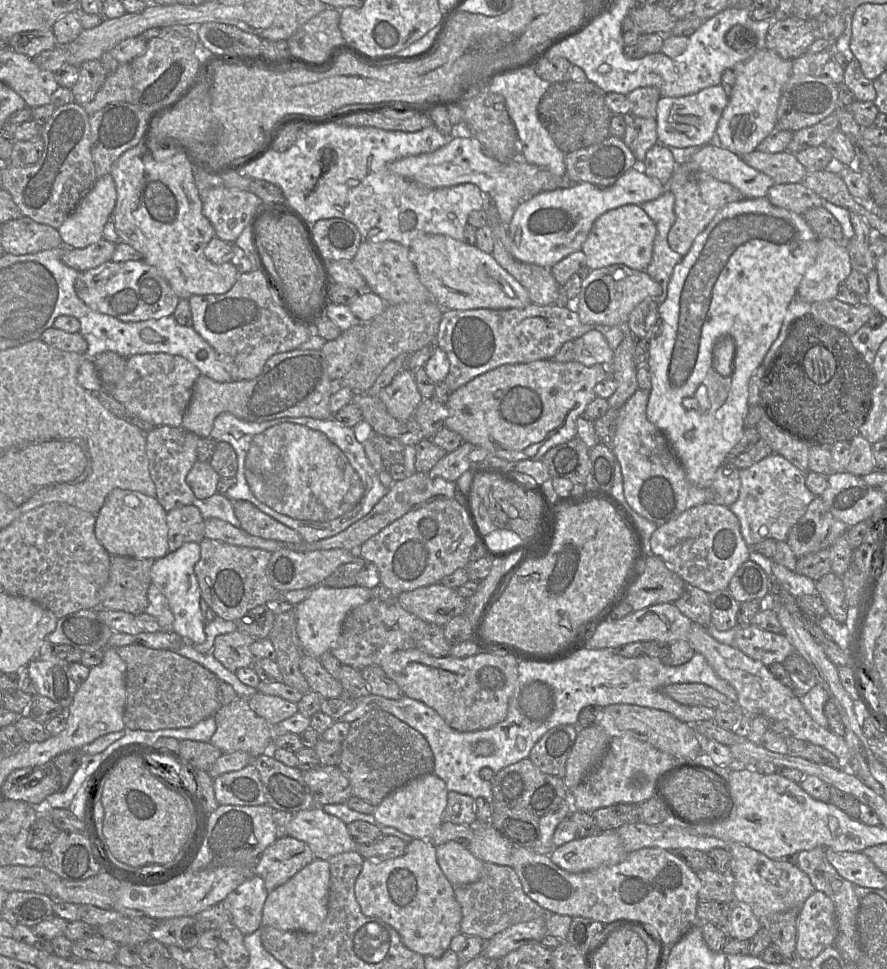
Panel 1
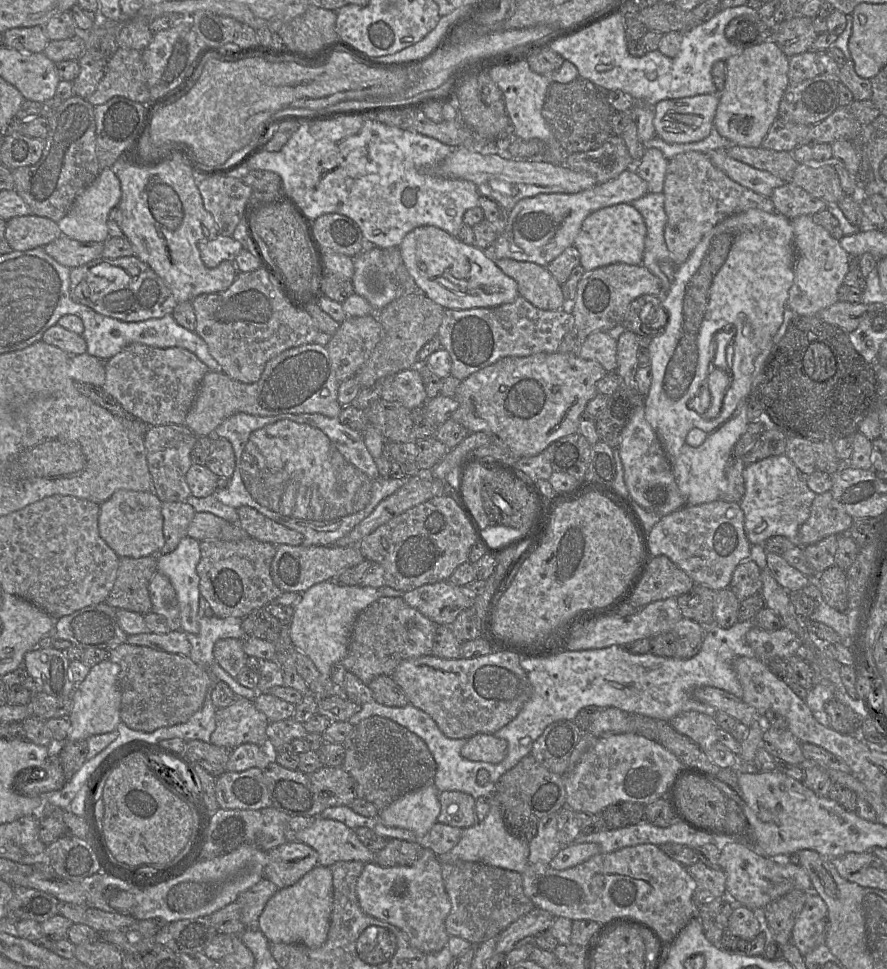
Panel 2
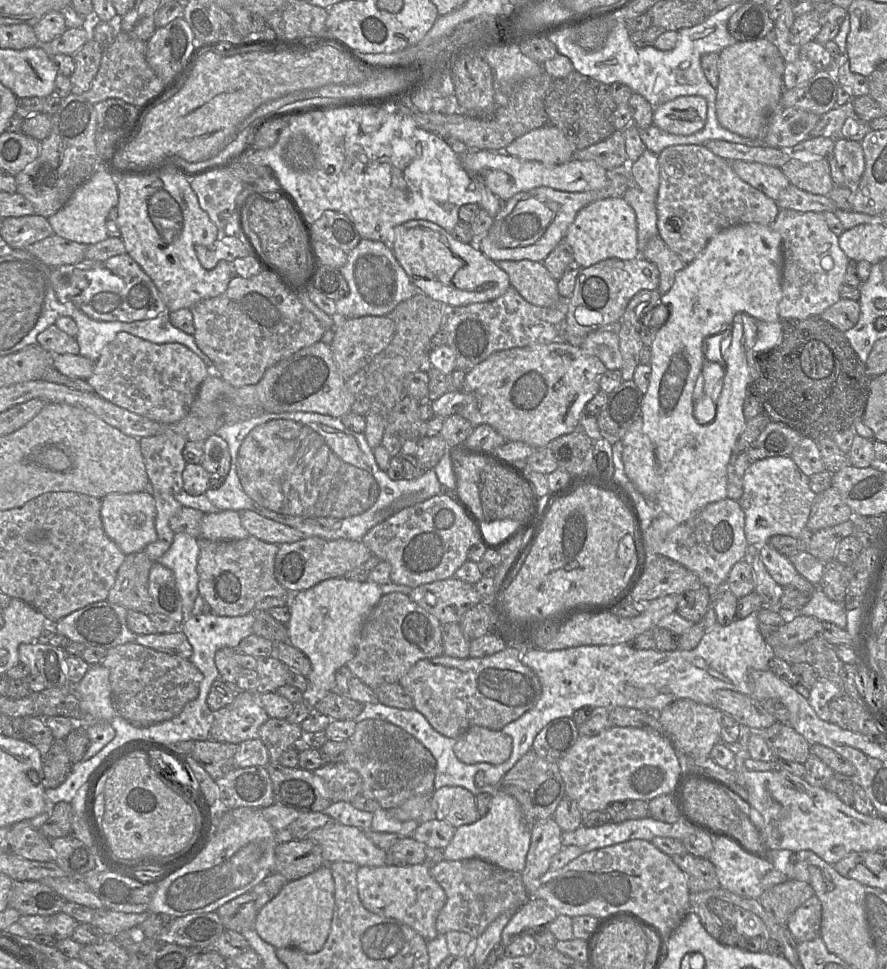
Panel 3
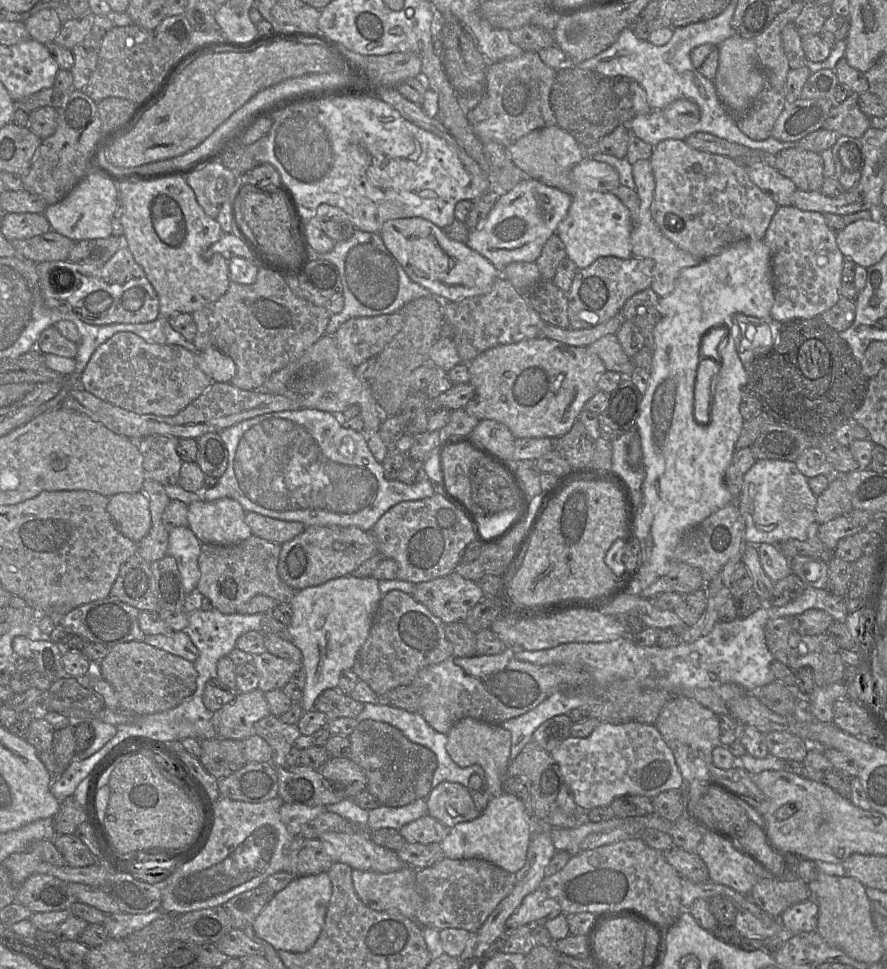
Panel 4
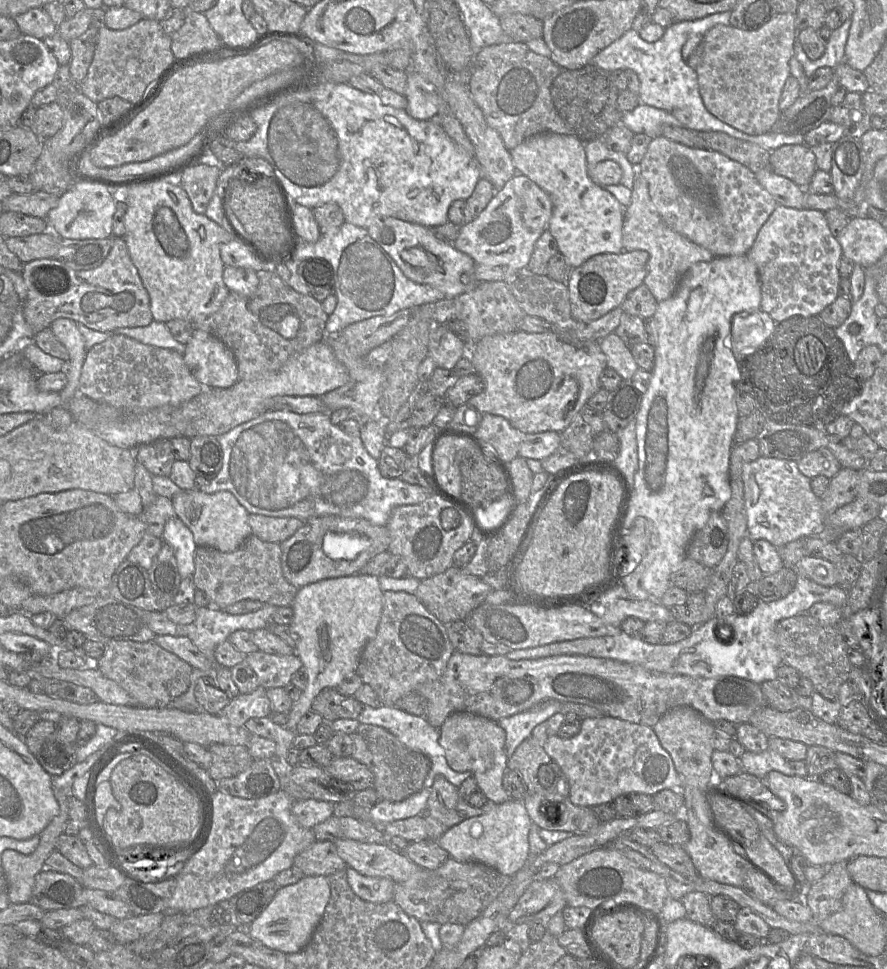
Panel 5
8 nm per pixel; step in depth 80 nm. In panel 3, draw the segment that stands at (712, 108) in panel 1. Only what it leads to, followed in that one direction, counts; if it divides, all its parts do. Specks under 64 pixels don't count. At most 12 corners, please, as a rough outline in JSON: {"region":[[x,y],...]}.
{"region":[[681,96],[654,108],[653,124],[690,135],[706,122],[707,102]]}

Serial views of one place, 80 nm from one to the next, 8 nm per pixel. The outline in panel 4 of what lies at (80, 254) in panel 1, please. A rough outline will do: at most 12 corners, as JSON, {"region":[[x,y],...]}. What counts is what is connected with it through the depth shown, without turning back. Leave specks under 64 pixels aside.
{"region":[[50,230],[11,241],[34,263],[68,260],[74,241]]}

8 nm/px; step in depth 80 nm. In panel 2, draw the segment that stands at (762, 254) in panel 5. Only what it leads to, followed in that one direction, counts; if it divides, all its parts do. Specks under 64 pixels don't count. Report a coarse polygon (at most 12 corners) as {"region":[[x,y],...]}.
{"region":[[811,215],[791,219],[787,307],[817,315],[839,301],[850,255]]}

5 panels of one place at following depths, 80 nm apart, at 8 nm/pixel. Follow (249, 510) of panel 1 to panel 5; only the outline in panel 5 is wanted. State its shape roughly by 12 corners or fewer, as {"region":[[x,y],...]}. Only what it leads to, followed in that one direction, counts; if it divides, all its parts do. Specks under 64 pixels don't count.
{"region":[[249,514],[252,534],[282,543],[305,521]]}

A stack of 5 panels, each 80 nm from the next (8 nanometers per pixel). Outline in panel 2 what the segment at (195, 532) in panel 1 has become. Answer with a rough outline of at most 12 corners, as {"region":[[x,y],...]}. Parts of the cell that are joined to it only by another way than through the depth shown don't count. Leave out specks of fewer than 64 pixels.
{"region":[[186,502],[161,506],[164,546],[172,552],[196,511]]}

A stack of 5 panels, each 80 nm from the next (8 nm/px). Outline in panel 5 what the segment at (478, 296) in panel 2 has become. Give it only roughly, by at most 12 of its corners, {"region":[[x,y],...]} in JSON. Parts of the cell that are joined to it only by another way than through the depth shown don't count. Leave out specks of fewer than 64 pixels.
{"region":[[394,217],[367,227],[406,277],[446,298],[478,284],[474,260],[428,227]]}

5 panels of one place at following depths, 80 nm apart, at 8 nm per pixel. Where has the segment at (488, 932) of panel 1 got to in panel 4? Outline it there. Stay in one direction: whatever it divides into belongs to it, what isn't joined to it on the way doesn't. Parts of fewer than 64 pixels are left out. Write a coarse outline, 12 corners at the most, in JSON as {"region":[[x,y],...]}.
{"region":[[481,858],[417,869],[422,928],[476,933],[516,875]]}

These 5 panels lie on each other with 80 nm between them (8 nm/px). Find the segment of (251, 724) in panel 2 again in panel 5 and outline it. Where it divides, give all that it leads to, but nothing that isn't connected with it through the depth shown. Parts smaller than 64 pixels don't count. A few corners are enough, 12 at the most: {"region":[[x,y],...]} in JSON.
{"region":[[267,689],[239,694],[220,716],[241,727],[271,713]]}

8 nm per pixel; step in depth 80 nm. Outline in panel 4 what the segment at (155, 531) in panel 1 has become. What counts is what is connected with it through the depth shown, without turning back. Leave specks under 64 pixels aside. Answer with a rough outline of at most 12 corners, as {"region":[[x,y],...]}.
{"region":[[145,493],[108,498],[119,531],[138,544],[152,521]]}

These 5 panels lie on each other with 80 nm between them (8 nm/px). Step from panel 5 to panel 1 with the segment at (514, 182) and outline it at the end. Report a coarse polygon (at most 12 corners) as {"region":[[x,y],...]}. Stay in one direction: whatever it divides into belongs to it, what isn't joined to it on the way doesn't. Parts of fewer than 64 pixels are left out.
{"region":[[635,166],[609,186],[574,183],[522,202],[510,253],[551,268],[593,223],[667,187]]}

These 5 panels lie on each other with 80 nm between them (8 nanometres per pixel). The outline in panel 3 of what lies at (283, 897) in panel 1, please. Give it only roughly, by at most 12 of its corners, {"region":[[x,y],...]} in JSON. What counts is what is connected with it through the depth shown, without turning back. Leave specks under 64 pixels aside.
{"region":[[329,865],[290,881],[256,916],[278,948],[319,952],[335,883]]}

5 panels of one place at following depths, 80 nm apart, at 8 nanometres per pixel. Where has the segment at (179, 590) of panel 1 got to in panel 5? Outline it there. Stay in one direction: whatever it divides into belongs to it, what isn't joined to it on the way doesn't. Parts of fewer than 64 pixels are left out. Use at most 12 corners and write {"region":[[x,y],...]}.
{"region":[[175,516],[162,540],[173,549],[181,579],[193,577],[198,546]]}

